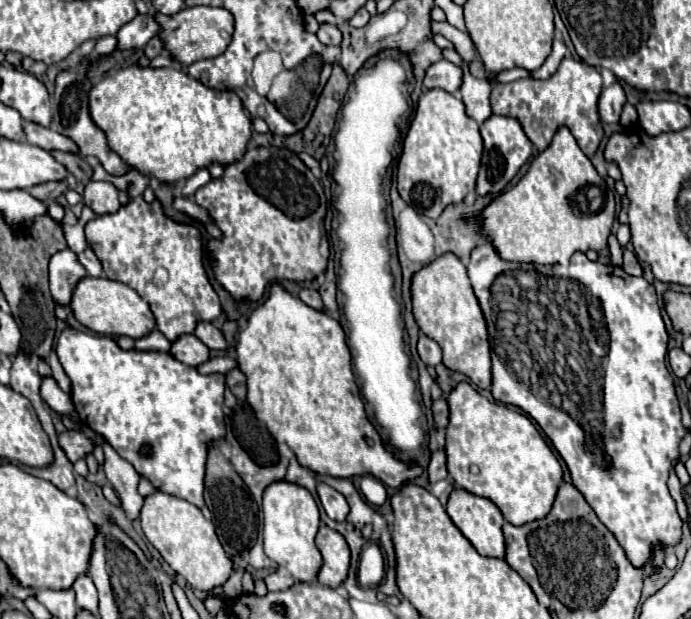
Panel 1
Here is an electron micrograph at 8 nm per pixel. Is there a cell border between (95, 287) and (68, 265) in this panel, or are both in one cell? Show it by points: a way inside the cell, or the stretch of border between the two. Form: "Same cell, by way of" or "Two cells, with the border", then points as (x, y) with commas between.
Two cells, with the border (70, 313), (71, 301), (74, 290), (76, 289), (78, 282), (80, 282), (82, 278), (85, 278), (89, 275)

